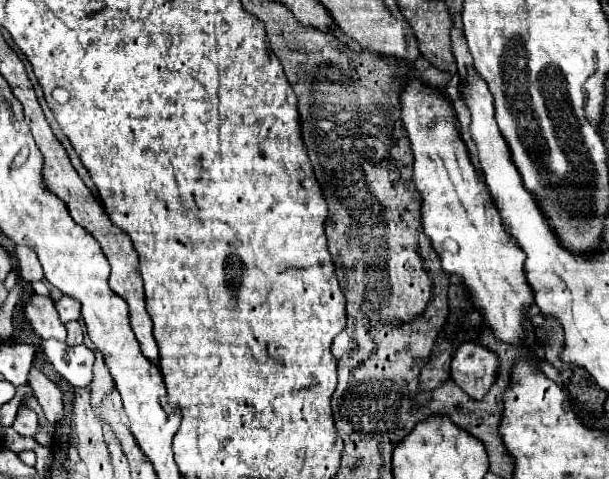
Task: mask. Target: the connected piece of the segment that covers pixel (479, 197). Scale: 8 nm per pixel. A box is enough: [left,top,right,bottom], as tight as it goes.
[401,80,533,342]

